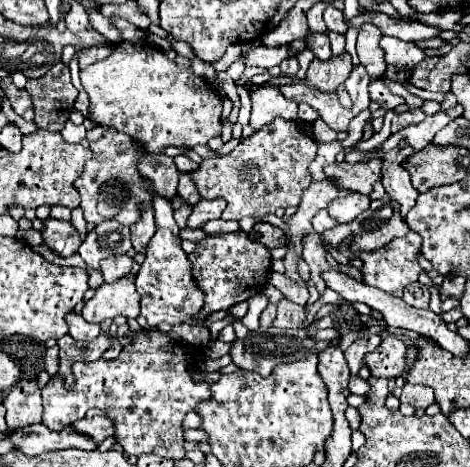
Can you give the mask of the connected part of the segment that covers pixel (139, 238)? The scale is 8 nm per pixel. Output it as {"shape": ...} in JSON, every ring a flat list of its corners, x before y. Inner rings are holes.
{"shape":[[148,207,148,211,144,211,144,215,140,217,140,223,134,223,130,227,132,231,132,243,134,243,134,249,138,253,146,253,146,247,154,235,154,215,152,215,152,209]]}

